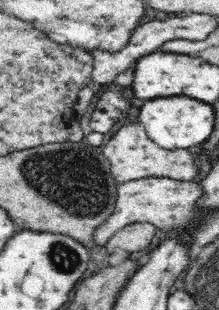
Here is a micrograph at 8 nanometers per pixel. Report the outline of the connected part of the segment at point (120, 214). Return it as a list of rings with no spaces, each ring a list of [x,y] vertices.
[[[145,177],[139,180],[130,180],[117,183],[115,186],[115,202],[113,210],[93,228],[91,244],[106,246],[112,236],[123,226],[131,222],[153,223],[158,229],[169,231],[172,228],[191,226],[193,222],[193,202],[201,194],[201,187],[193,181],[176,181],[169,178]]]

